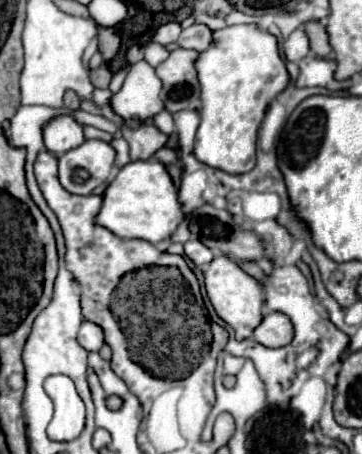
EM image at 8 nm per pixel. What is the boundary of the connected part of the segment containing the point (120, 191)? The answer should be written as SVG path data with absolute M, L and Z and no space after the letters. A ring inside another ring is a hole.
M131 161L105 189L103 207L95 219L97 225L107 227L121 239L145 239L159 243L171 237L177 225L185 219L177 199L177 187L161 161Z

